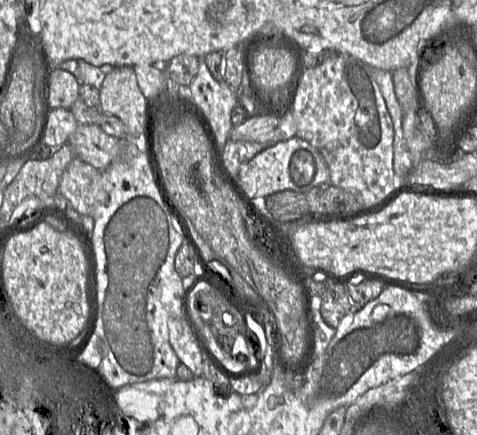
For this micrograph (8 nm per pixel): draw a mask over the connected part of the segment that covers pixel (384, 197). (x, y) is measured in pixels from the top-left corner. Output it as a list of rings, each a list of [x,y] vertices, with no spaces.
[[[346,53],[322,54],[317,66],[305,69],[291,110],[297,136],[321,154],[329,170],[330,184],[361,198],[362,208],[354,211],[354,215],[383,206],[397,192],[397,187],[394,187],[394,129],[384,97],[373,77],[372,67]]]

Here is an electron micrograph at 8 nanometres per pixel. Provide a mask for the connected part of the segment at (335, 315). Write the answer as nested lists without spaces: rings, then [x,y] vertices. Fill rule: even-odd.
[[[327,276],[326,289],[321,296],[320,313],[323,320],[337,328],[342,318],[352,311],[352,301],[346,288],[346,279]]]

